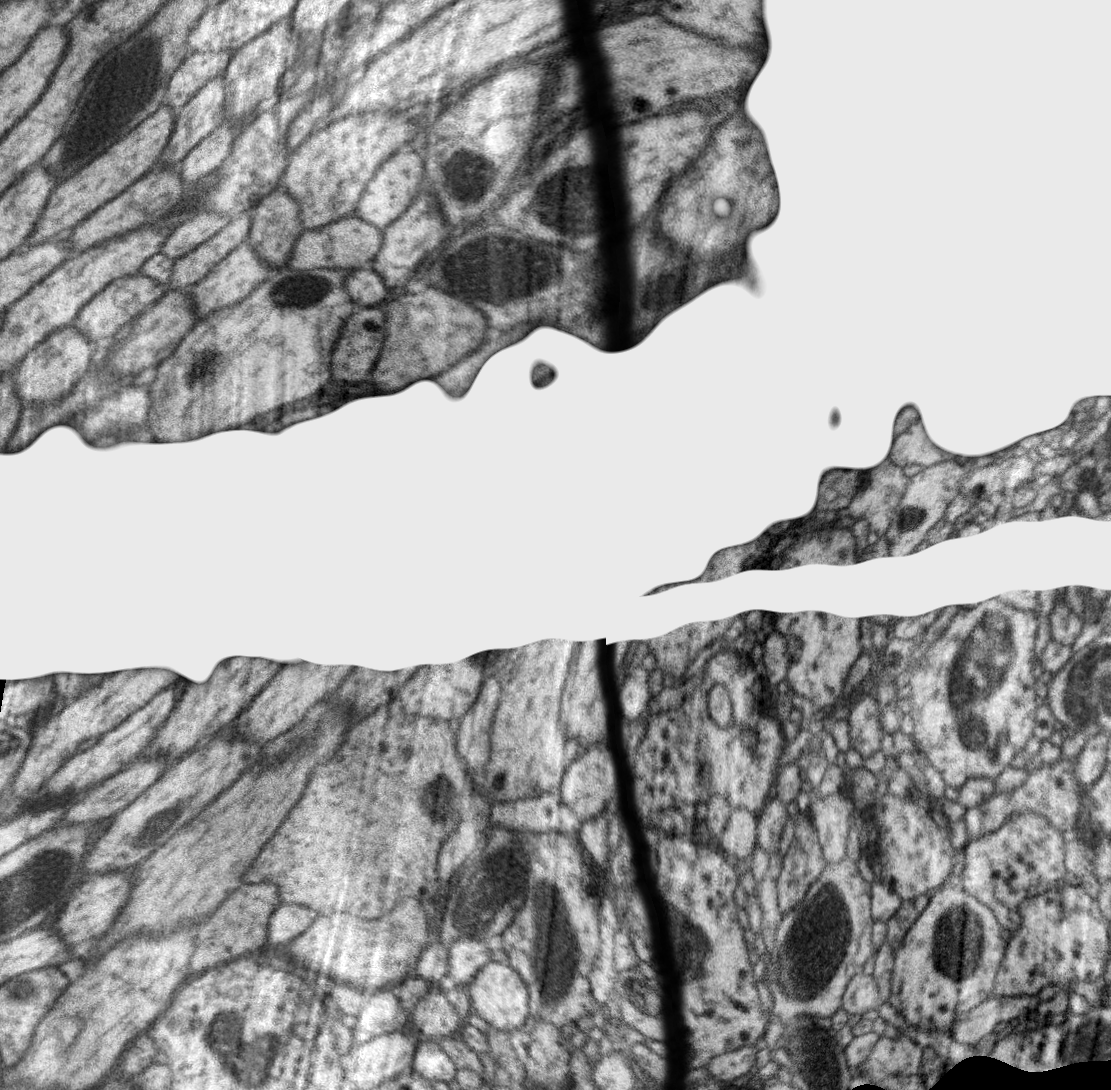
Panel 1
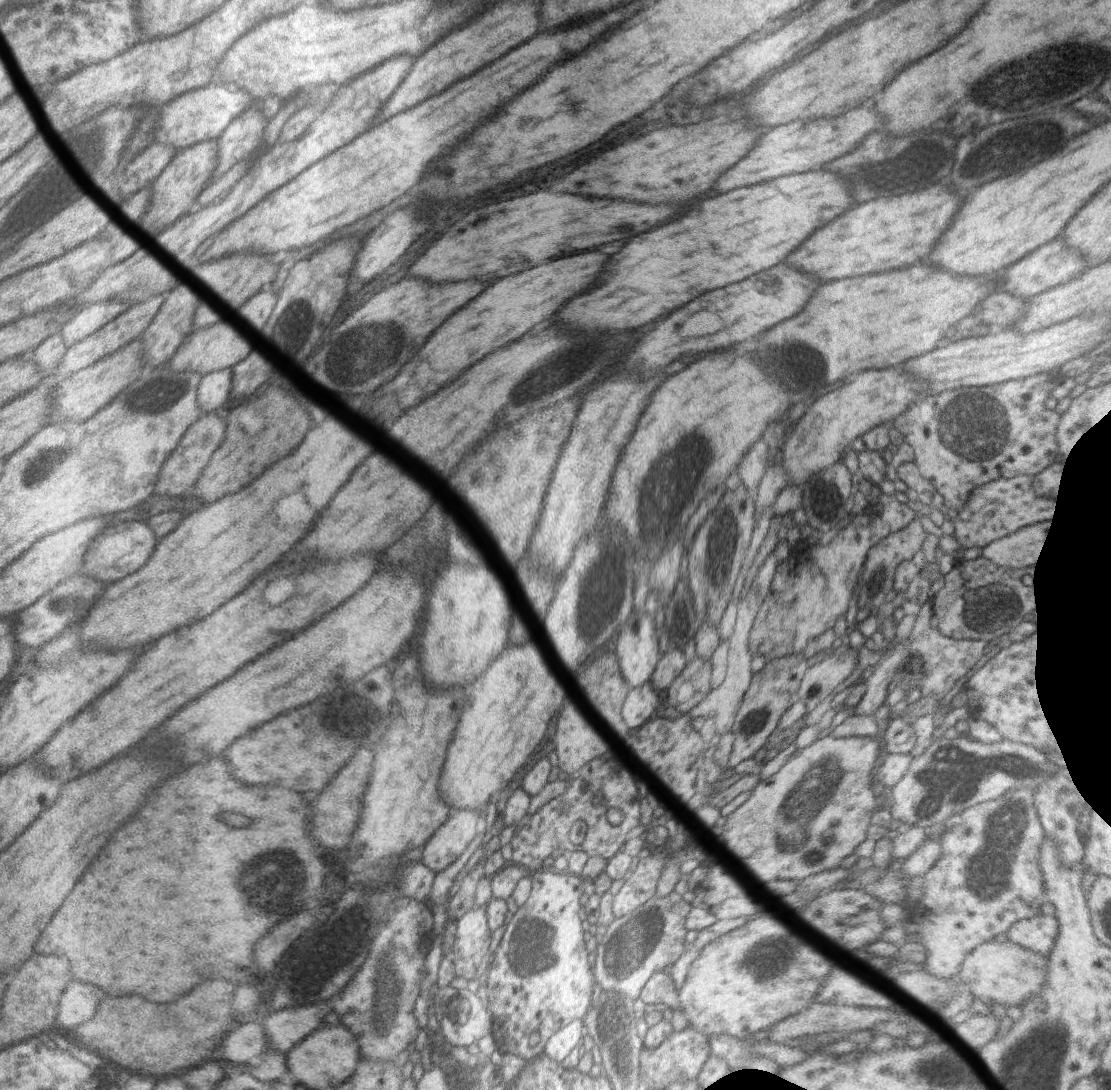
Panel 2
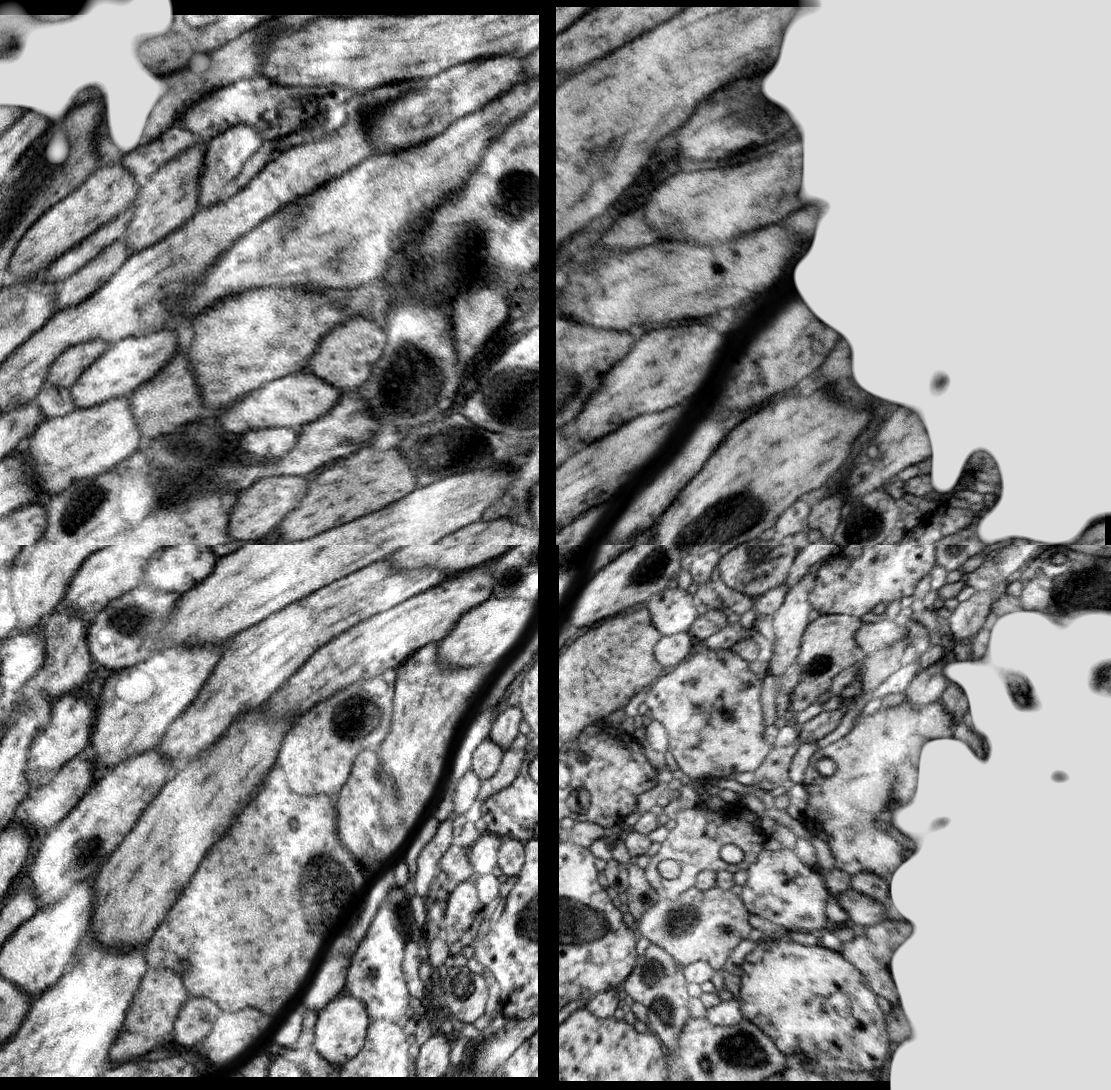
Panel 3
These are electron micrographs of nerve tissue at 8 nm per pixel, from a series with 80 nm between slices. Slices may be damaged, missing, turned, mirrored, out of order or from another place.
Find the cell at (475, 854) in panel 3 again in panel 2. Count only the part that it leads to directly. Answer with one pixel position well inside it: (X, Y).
(504, 883)

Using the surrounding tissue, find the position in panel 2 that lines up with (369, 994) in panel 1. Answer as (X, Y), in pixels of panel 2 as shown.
(154, 1082)

